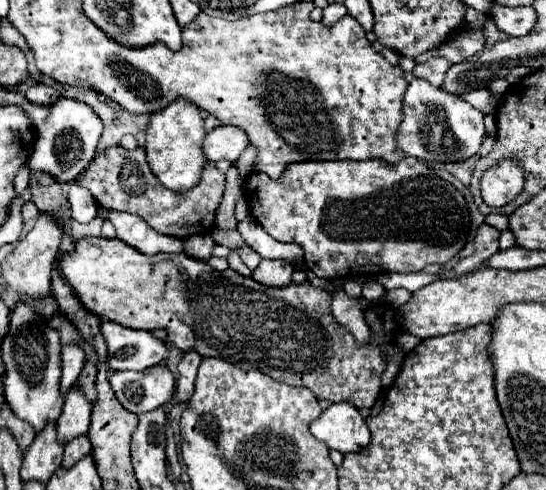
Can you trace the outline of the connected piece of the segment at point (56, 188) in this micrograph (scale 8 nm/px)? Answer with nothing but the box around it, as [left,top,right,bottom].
[29,171,73,255]

